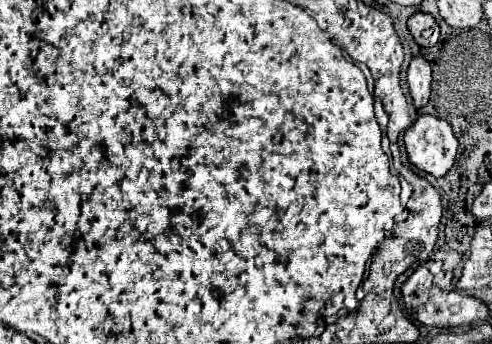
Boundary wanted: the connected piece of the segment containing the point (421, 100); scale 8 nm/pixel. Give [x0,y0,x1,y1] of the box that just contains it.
[407,57,431,109]

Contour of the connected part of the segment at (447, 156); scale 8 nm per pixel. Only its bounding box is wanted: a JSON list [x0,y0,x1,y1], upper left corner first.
[405,115,457,177]

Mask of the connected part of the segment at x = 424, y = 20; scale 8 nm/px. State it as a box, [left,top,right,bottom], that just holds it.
[407,13,439,47]

